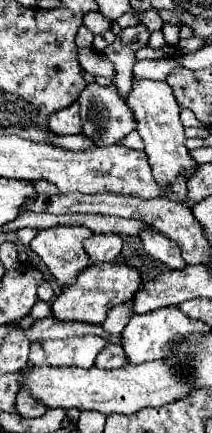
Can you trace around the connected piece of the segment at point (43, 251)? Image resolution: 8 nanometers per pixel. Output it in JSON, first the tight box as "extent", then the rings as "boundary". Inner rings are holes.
{"extent":[29,227,93,285],"boundary":[[[51,227],[41,229],[29,247],[43,259],[61,285],[69,285],[89,267],[89,257],[83,251],[83,239],[89,235],[93,233],[87,227]]]}

